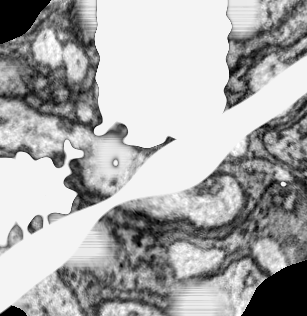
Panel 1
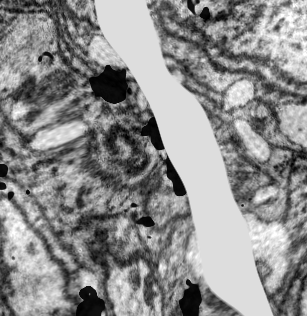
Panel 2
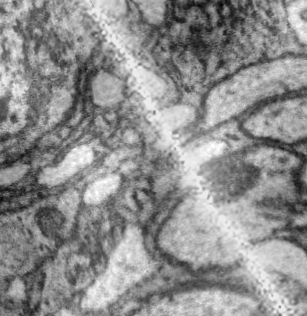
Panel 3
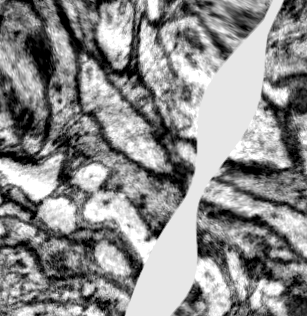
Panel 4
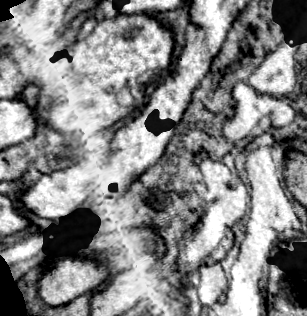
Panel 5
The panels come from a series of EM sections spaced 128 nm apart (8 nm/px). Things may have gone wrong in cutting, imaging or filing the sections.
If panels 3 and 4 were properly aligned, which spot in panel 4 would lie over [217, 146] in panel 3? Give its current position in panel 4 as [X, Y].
[125, 80]

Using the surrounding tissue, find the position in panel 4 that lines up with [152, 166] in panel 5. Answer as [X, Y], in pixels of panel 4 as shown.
[114, 149]

